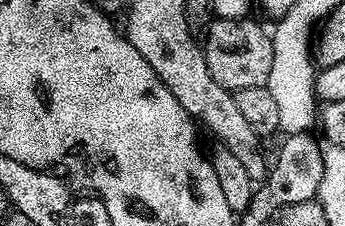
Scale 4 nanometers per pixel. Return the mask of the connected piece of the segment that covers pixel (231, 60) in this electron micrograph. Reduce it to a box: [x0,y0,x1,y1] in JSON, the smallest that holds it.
[203,18,273,92]

